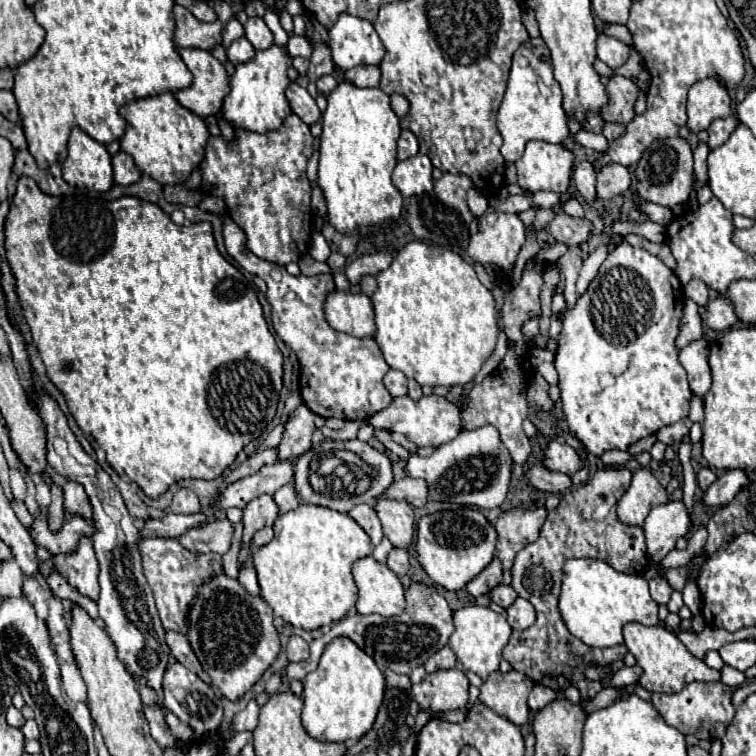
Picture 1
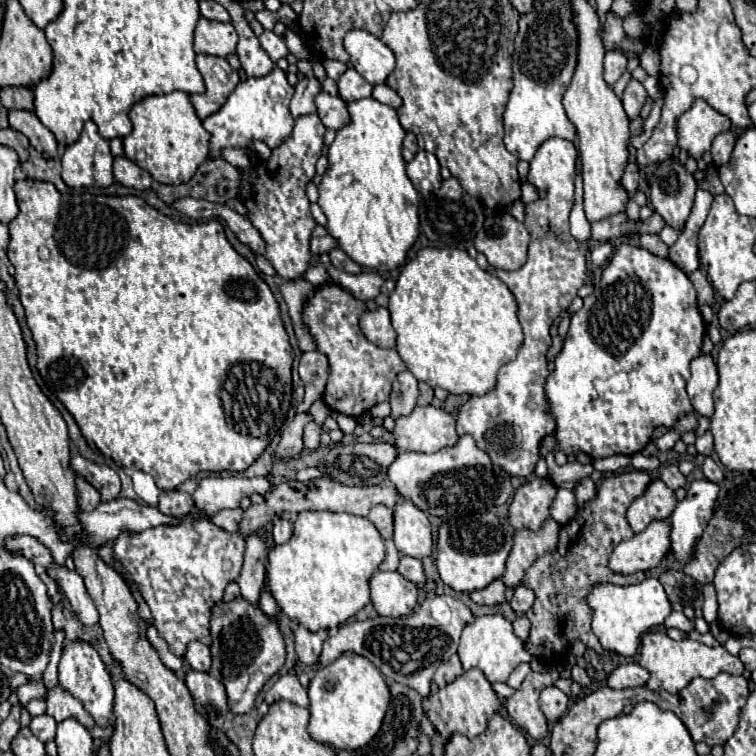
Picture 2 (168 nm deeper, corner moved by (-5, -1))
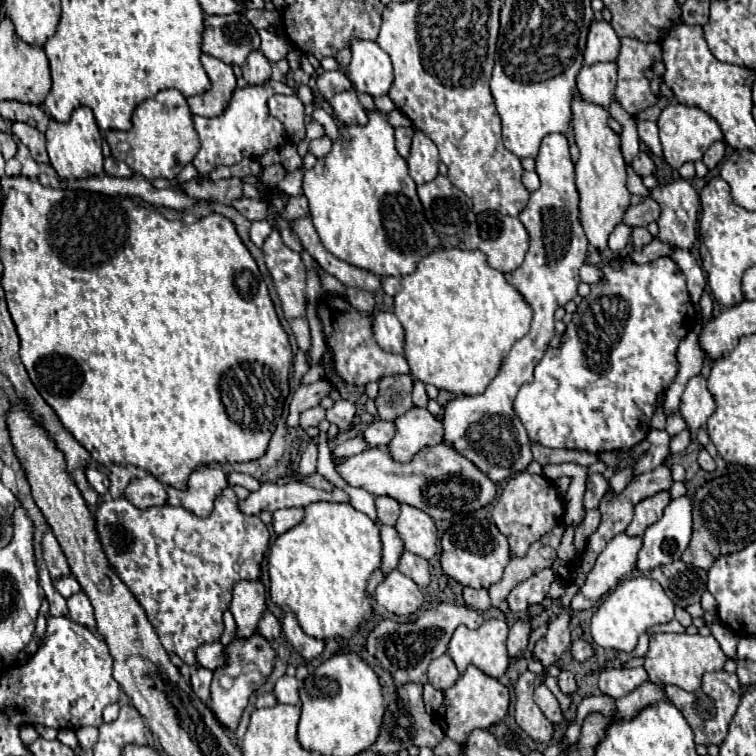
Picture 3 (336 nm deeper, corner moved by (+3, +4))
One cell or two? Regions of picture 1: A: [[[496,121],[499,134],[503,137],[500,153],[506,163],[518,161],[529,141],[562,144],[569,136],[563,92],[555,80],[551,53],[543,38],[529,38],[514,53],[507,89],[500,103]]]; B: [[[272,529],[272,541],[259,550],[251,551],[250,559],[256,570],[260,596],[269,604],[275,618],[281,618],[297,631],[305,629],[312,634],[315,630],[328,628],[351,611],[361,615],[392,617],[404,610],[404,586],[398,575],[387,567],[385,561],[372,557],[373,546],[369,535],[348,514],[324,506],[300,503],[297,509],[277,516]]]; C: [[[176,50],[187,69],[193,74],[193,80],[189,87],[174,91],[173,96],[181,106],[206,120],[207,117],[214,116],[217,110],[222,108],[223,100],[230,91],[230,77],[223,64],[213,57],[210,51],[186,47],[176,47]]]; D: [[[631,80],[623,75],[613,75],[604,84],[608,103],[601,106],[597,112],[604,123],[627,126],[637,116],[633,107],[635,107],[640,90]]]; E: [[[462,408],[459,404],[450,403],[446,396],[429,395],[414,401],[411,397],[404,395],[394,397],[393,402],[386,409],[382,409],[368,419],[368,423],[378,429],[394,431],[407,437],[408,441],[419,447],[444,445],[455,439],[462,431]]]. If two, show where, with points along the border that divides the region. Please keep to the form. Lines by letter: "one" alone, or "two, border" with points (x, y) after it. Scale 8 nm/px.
A: one
B: two, border (371, 555), (362, 556), (350, 569), (357, 589), (357, 598), (353, 606), (354, 610)
C: one
D: one
E: one

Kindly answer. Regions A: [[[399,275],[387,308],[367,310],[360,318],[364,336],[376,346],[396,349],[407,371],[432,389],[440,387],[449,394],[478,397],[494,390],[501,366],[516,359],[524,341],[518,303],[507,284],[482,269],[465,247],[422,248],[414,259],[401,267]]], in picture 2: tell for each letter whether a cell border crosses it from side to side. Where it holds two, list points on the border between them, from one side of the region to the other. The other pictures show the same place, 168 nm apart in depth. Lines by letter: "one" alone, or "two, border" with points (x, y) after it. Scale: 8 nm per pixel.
A: two, border (387, 306), (388, 316), (396, 333), (395, 348)

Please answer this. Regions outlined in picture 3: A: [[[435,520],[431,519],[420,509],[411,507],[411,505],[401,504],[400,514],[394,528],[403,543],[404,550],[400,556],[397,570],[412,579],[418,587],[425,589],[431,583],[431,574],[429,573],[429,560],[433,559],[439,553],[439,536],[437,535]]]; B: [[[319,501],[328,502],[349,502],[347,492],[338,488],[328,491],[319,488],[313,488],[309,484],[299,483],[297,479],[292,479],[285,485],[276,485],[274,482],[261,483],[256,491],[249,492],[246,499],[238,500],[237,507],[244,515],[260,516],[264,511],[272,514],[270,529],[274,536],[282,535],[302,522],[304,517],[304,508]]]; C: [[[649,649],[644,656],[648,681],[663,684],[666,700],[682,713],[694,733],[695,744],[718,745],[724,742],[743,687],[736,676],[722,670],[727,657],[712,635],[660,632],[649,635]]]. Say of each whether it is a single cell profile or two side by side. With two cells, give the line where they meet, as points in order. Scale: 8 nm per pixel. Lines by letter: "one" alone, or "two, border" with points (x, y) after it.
A: two, border (405, 551), (408, 550), (428, 560)
B: two, border (303, 508), (285, 507), (271, 512)
C: two, border (721, 670), (707, 671), (695, 690), (686, 691), (668, 683), (663, 685)

